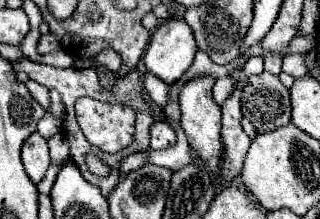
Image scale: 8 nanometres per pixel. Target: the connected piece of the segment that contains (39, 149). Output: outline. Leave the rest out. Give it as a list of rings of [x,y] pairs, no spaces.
[[[33,132],[23,142],[21,160],[23,160],[25,172],[29,174],[29,178],[33,180],[33,184],[39,184],[41,178],[45,176],[47,168],[49,168],[49,148],[47,148],[47,140],[39,132]]]

